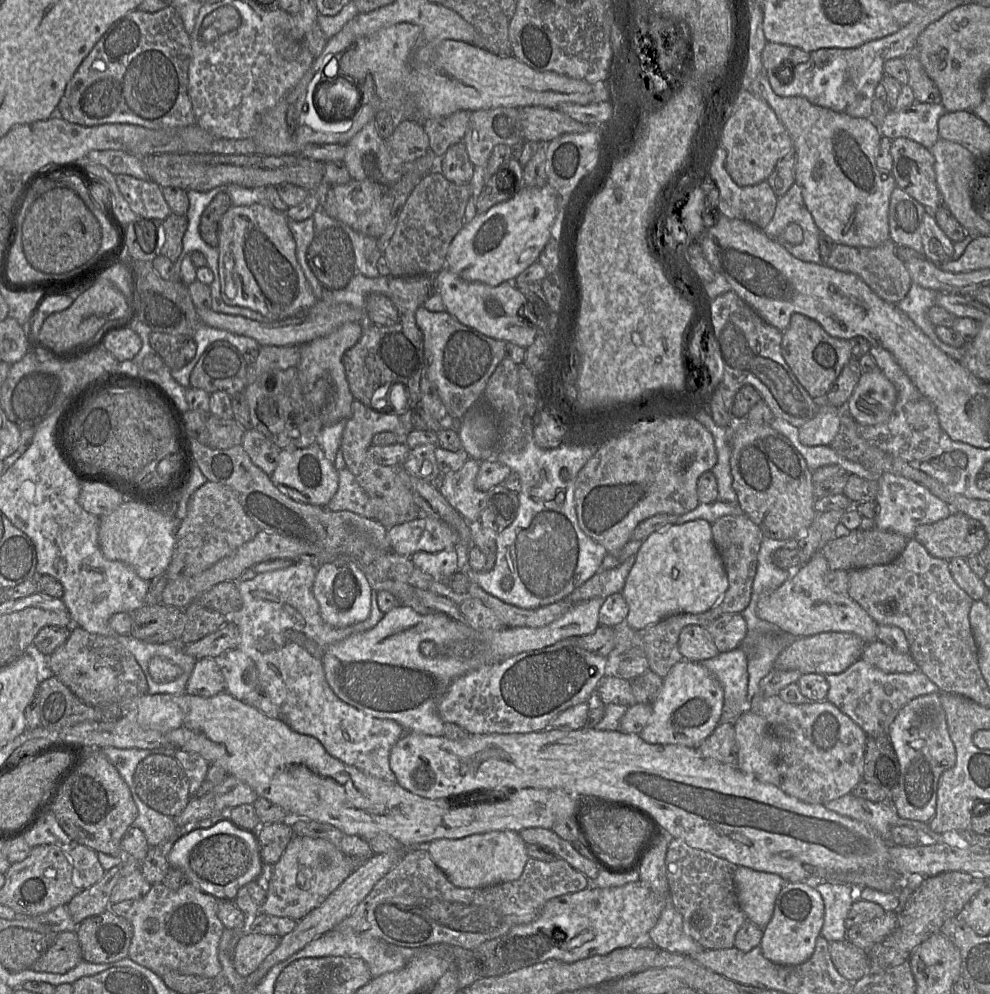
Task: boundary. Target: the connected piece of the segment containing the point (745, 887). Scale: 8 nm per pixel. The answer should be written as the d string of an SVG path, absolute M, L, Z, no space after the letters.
M738 866L734 873L734 884L746 919L764 930L772 919L776 898L785 880L775 873Z

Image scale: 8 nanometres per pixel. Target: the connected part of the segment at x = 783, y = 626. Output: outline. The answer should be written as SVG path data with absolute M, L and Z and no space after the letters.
M818 551L809 562L792 571L778 589L758 601L758 618L795 637L849 632L859 636L866 644L877 640L878 624L847 594L838 594L826 585L825 577L829 571L826 558Z

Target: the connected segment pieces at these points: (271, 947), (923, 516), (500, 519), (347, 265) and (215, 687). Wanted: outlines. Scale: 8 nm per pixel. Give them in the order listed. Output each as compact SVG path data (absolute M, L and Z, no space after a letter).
M247 932L237 942L233 964L243 977L248 977L279 946L282 937Z
M892 473L878 476L878 493L875 499L878 513L874 518L875 528L913 538L915 529L924 524L933 524L947 518L953 511L942 500L934 496L926 487Z
M502 484L488 492L488 508L495 514L498 532L504 530L515 520L519 509L519 493L510 491Z
M314 226L306 260L317 280L331 290L345 288L357 273L350 239L340 227L316 232Z
M214 658L197 660L187 682L186 693L193 696L212 697L226 691L224 676Z

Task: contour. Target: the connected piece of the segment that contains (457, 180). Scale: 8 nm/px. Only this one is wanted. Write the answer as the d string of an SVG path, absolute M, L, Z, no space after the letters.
M464 141L450 146L440 159L440 172L455 184L468 184L475 173Z

